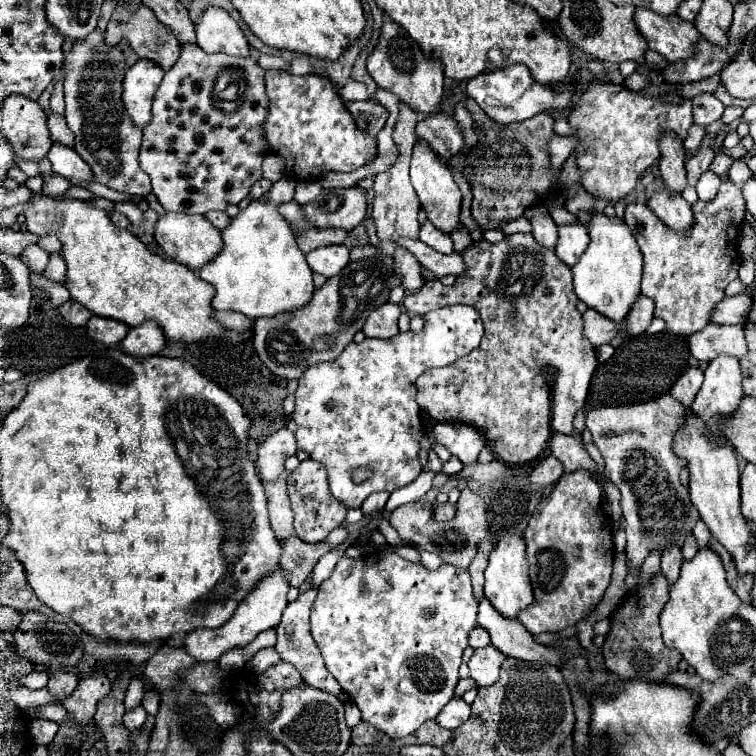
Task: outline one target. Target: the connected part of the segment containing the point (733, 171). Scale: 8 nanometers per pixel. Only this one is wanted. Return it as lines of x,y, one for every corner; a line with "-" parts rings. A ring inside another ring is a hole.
733,160
731,168
727,170
727,176
729,176
737,186
741,186
743,180
745,180
747,176
751,176
751,170
747,168
747,164
745,164
743,160

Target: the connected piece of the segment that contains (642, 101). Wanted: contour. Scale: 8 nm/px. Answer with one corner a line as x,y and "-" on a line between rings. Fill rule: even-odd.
599,80
589,82
589,88
585,88
583,94
579,94
577,104
571,108
571,116
569,116
569,126
573,128
571,136
579,140
575,146
575,160
577,160
583,186
589,190
589,194
601,200
617,202
625,198
635,188
637,178
659,158
657,142
661,132
669,128
669,130
675,130
679,138
685,138
691,124
693,124
693,116
691,116
689,100
683,100
681,104
667,104
657,98
647,98
641,92
633,92
625,88
623,84
617,86
617,84
605,84

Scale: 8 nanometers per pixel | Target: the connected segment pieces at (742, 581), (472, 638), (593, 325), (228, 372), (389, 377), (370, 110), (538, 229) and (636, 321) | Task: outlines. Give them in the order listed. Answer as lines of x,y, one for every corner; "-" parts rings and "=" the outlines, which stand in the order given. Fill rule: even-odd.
711,538
711,540
709,540
709,548
715,550
715,552
721,556
721,560
723,560
723,564
725,564
725,570
727,570
727,582
729,582
729,586
735,590
735,594
737,594
743,602
749,602
749,592
751,592
753,576
749,576
749,574
743,574
743,576
741,576
741,574
737,572
735,560
731,560
731,554
725,550
723,544
719,544
719,540
=
473,628
471,630
471,634
469,634
469,646
471,648
483,648
483,646
487,646
487,644
491,644
491,640
489,640
489,634
483,630
483,628
=
591,308
583,314
583,320
585,320
585,336
591,340
595,348
609,344
619,334
619,324
615,324
613,320
605,318
603,314
=
227,330
223,332
223,338
207,338
193,344
185,342
171,342
167,344
161,354
165,356
181,356
187,362
191,362
205,378
219,384
223,390
227,390
231,396
237,398
237,402
243,406
247,418
251,420
249,426
249,438
257,444
261,444
267,436
273,432
285,428
285,412
283,412
283,400
287,396
287,380
275,378
257,358
253,348
253,334
251,332
237,332
=
447,306
423,316
425,326
421,332
401,332
389,340
367,338
361,344
351,342
337,360
321,362
299,378
295,392
295,410
291,418
297,422
297,448
305,450
311,460
321,462
329,474
329,490
337,500
343,500
349,508
359,508
363,500
373,492
393,492
421,474
419,454
419,404
415,402
415,380
433,366
453,364
457,358
473,352
483,338
483,322
471,306
-
367,468
371,474
365,482
353,482
353,470
=
363,100
363,102
351,102
349,112
357,118
359,126
367,132
371,132
373,136
379,134
379,130
385,126
387,118
389,118
389,110
385,106
381,106
375,100
=
533,214
529,218
531,226
533,226
533,236
539,244
543,244
545,248
551,248
555,246
555,240
557,240
557,224
553,222
553,218
549,214
=
639,294
639,298
635,300
635,304
631,306
629,314
627,314
627,332
637,336
641,332
645,332
645,328
651,324
653,320
653,300
647,298
645,294

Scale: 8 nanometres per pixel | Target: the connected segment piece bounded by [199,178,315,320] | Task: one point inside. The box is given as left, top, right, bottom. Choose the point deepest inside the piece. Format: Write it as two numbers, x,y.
260,271

